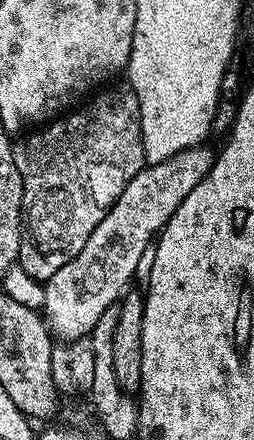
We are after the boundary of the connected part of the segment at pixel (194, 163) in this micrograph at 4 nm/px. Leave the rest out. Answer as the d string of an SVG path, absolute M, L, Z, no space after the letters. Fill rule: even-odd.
M210 145L189 147L187 151L176 153L163 163L143 166L142 171L136 173L132 181L128 181L124 193L120 193L118 200L110 206L110 212L104 217L104 221L100 221L100 225L92 229L92 237L84 241L84 249L80 249L80 253L76 253L76 257L72 257L68 265L60 265L60 269L56 269L56 273L52 273L52 277L45 280L44 318L51 336L62 341L85 339L89 336L96 321L100 321L100 313L115 306L120 296L127 290L126 282L134 279L134 270L136 265L140 265L144 249L155 242L156 236L170 220L172 213L176 213L180 201L184 201L184 197L188 197L188 193L192 193L192 189L200 185L200 181L212 169L215 158L215 148L210 148Z

